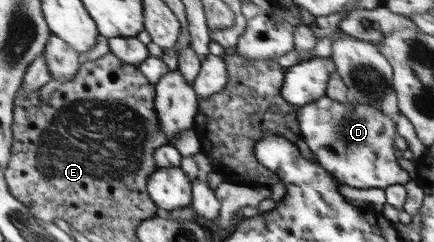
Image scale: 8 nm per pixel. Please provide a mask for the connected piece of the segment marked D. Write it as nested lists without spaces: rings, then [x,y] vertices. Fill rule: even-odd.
[[[326,95],[298,108],[304,138],[318,162],[322,162],[336,180],[355,189],[384,189],[405,185],[410,178],[396,164],[392,154],[395,122],[370,105],[340,103]]]

